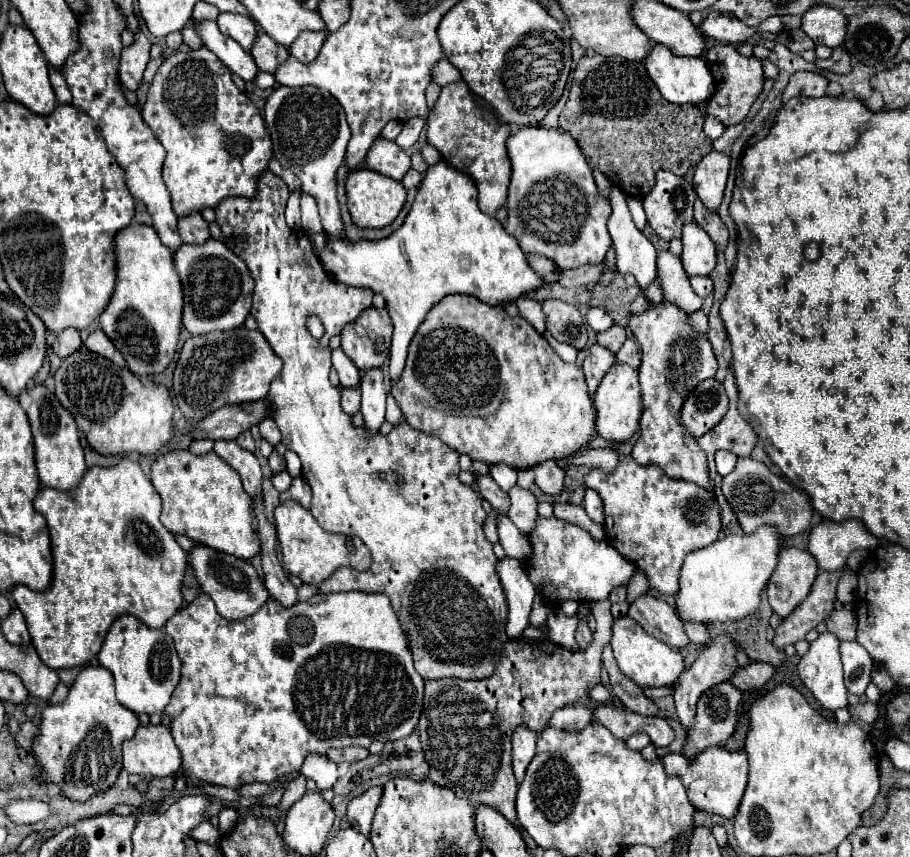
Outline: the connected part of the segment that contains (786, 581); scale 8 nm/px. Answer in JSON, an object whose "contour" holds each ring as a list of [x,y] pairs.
{"contour":[[[783,548],[777,568],[769,578],[769,586],[765,588],[771,610],[781,618],[791,614],[809,594],[817,572],[815,558],[807,550]]]}

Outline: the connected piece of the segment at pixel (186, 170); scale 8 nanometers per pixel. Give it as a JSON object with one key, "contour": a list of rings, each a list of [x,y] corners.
{"contour":[[[211,50],[167,56],[149,86],[141,116],[167,150],[163,180],[177,216],[215,208],[229,196],[255,198],[259,178],[273,158],[271,136],[259,108],[235,86],[229,68]]]}

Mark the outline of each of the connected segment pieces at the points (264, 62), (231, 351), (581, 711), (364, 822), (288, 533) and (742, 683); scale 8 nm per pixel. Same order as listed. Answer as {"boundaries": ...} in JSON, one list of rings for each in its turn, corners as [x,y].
{"boundaries":[[[[261,32],[251,46],[251,54],[263,72],[273,74],[277,70],[277,66],[289,56],[289,50],[275,44],[269,36],[265,36],[265,32]]],[[[241,326],[227,332],[209,332],[185,342],[173,376],[173,392],[187,420],[203,420],[217,408],[265,398],[271,380],[281,368],[281,358],[271,350],[259,330],[247,330]]],[[[565,706],[553,714],[549,726],[563,728],[565,732],[577,732],[579,728],[585,728],[587,724],[591,724],[591,718],[593,718],[593,708]]],[[[371,786],[367,792],[353,798],[347,806],[347,818],[351,822],[351,828],[361,832],[363,836],[369,836],[375,810],[381,800],[381,792],[383,792],[381,786]]],[[[289,500],[289,502],[279,504],[275,508],[275,522],[277,522],[277,540],[281,546],[285,570],[299,576],[309,586],[319,586],[341,566],[349,566],[355,570],[367,570],[371,564],[371,554],[367,552],[367,546],[359,538],[345,540],[343,536],[327,534],[317,524],[313,514],[297,502]]],[[[751,662],[745,668],[739,668],[737,674],[731,678],[731,684],[739,690],[755,690],[767,684],[767,680],[773,676],[773,666],[765,662]]]]}

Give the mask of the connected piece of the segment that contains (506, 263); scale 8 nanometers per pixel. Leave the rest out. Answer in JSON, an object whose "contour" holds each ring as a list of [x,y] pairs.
{"contour":[[[443,162],[429,166],[425,172],[407,220],[397,232],[375,242],[349,242],[327,236],[321,264],[331,278],[351,286],[365,286],[385,296],[395,328],[389,366],[391,382],[403,372],[413,334],[427,312],[445,296],[469,294],[489,306],[501,306],[545,284],[545,280],[531,270],[517,240],[507,236],[501,222],[479,210],[473,180]]]}

